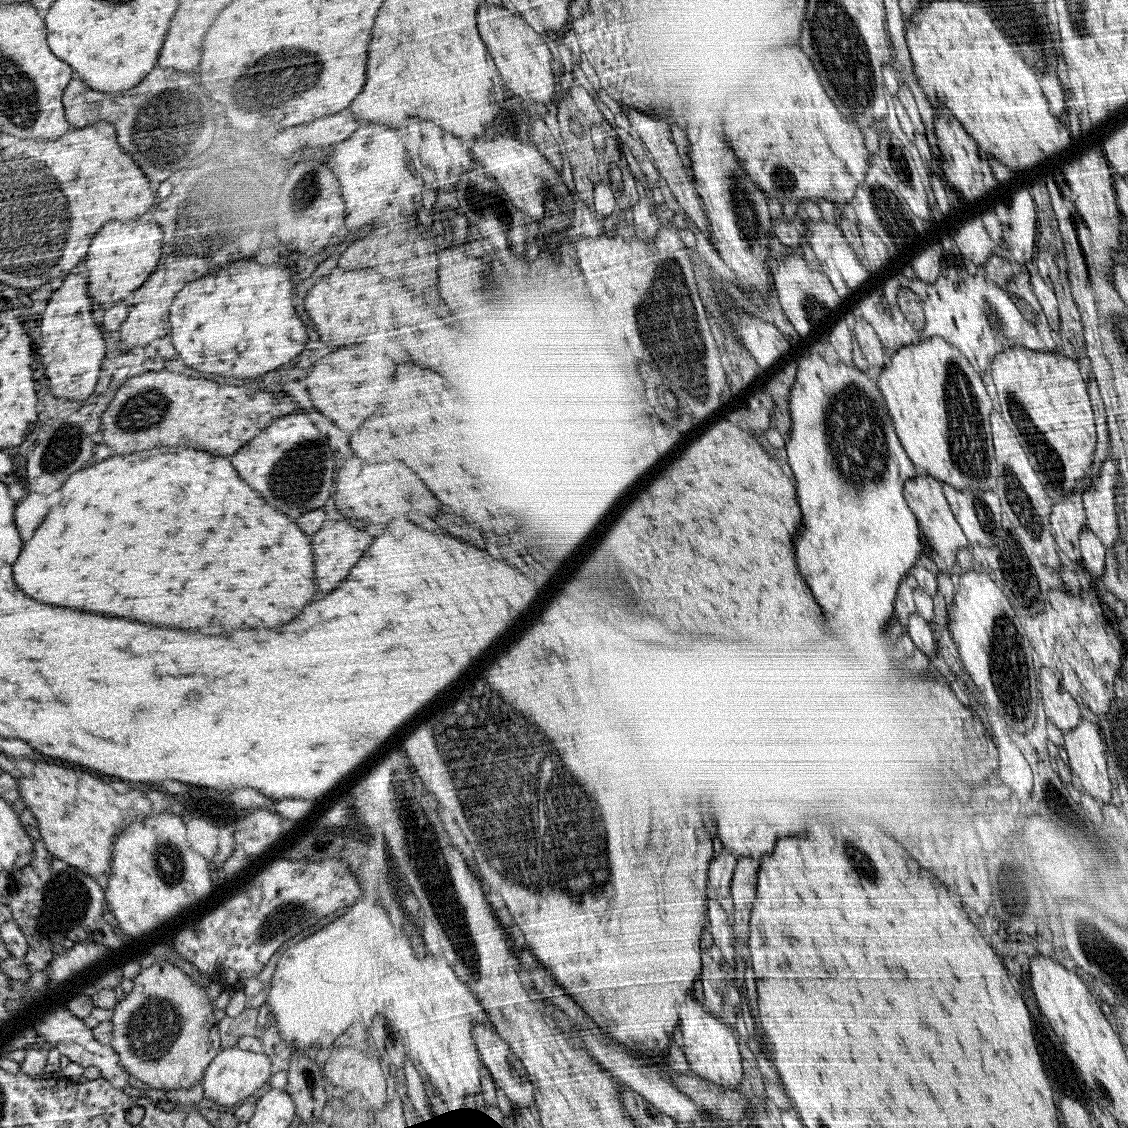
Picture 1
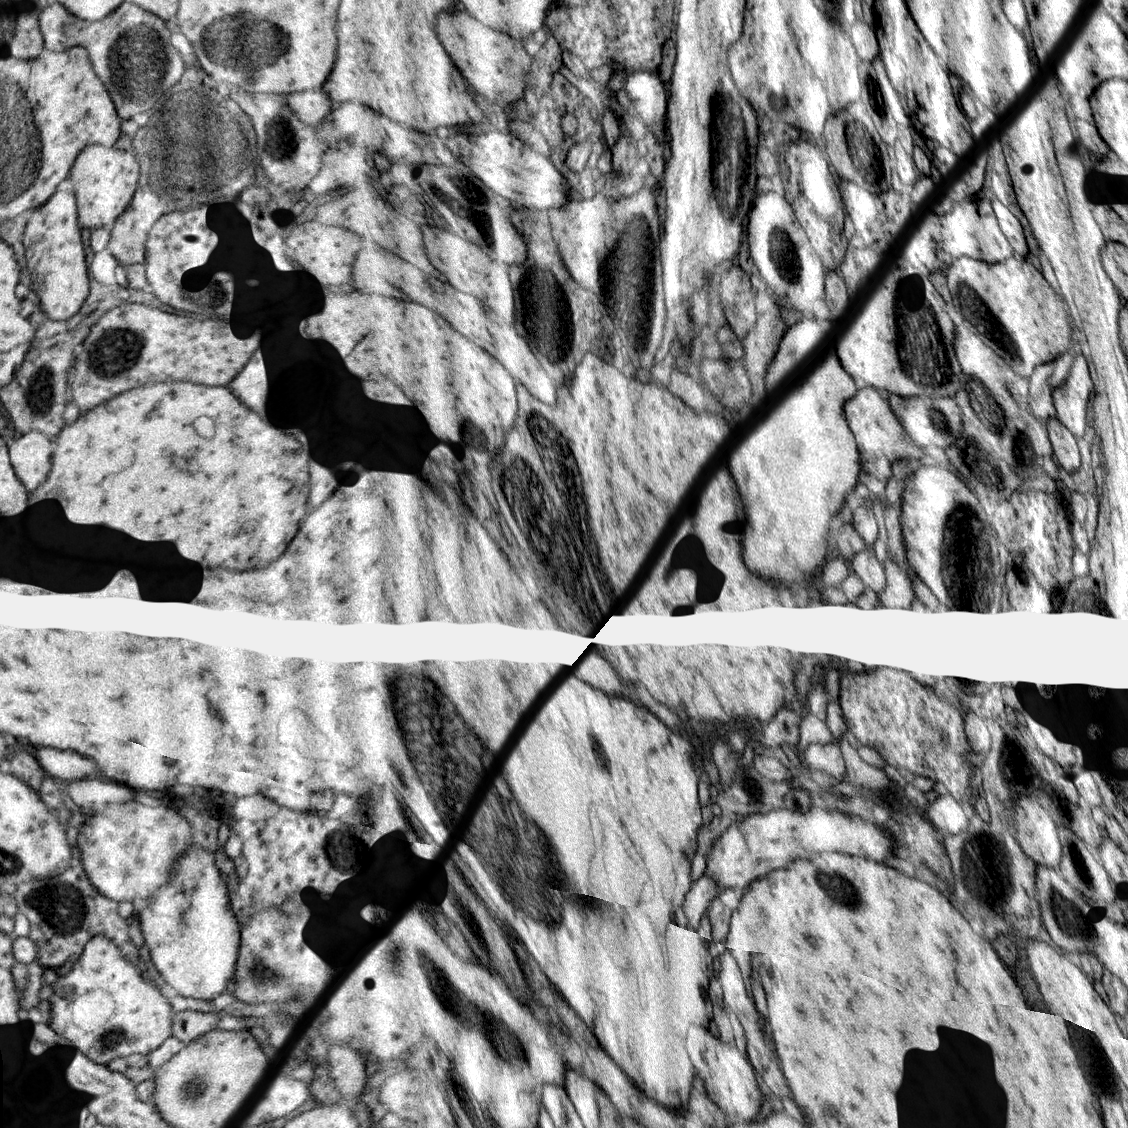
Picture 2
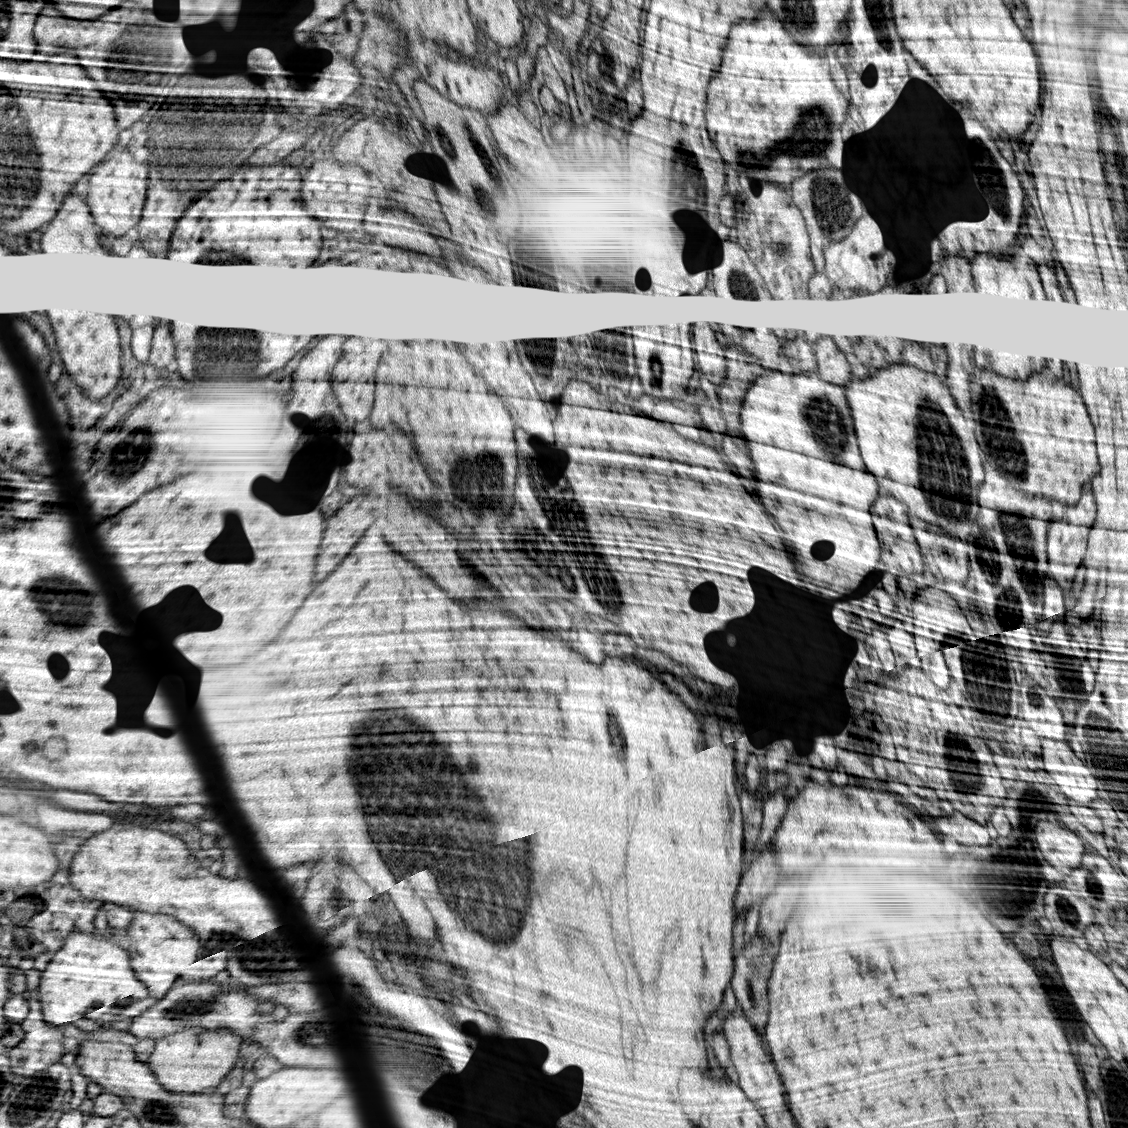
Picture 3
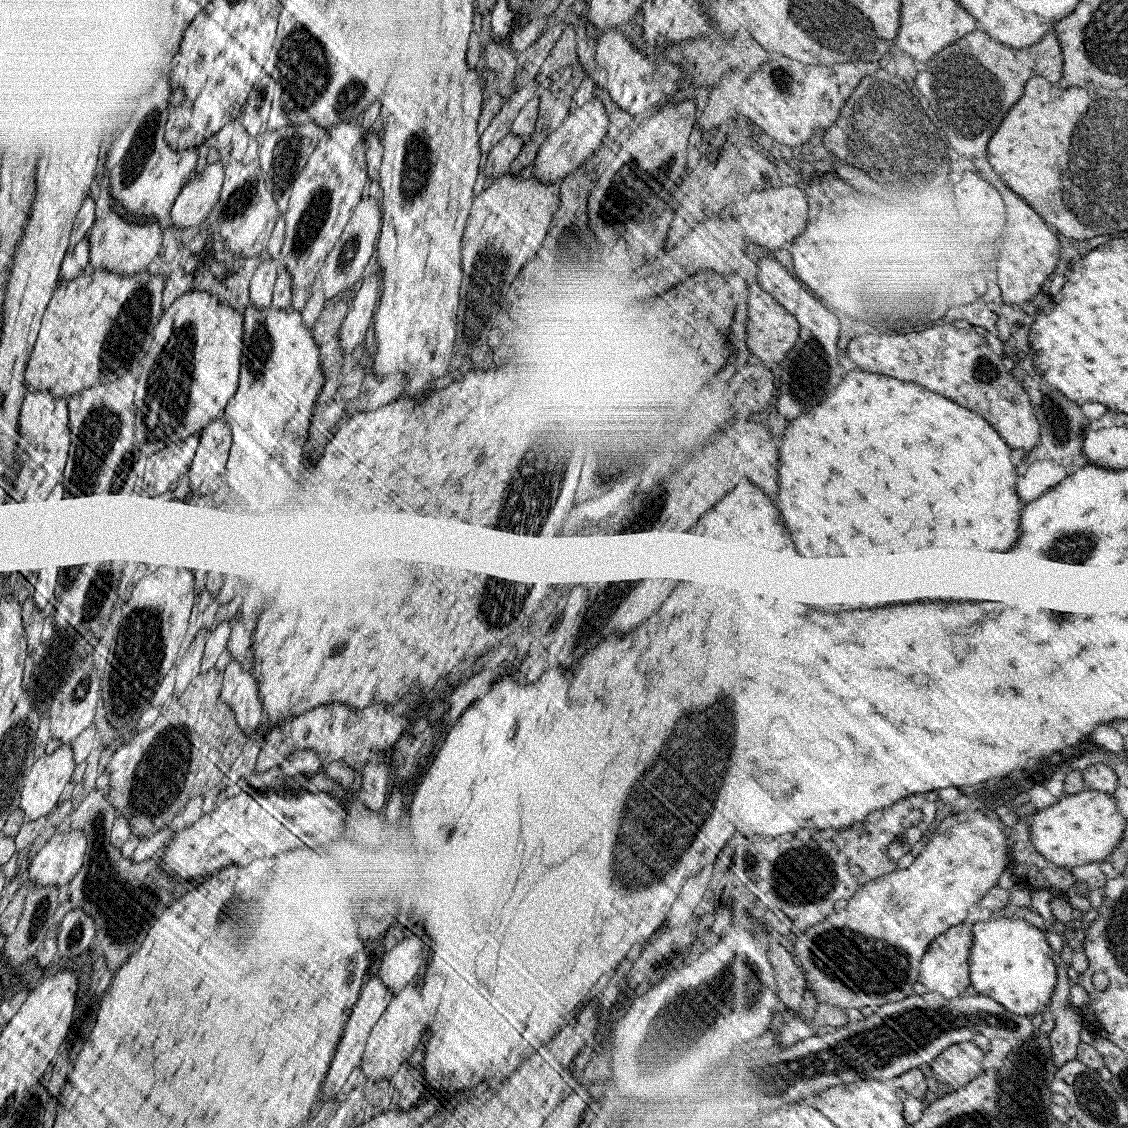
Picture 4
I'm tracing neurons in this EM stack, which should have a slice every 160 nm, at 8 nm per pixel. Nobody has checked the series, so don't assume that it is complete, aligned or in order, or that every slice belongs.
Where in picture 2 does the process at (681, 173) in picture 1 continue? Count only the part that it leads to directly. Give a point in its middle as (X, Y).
(651, 102)

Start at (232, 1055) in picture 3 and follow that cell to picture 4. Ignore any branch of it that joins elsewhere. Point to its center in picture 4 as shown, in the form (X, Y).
(957, 1066)

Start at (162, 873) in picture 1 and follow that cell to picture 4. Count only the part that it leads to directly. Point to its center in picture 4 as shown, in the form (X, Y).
(945, 967)

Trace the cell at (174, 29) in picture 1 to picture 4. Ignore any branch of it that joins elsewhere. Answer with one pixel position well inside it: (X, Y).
(932, 18)

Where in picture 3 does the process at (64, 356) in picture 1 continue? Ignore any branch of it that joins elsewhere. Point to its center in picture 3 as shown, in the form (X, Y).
(86, 335)

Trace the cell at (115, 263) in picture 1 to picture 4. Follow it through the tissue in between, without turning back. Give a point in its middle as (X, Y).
(981, 210)

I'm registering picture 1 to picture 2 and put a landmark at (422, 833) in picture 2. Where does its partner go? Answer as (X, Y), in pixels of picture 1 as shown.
(417, 793)

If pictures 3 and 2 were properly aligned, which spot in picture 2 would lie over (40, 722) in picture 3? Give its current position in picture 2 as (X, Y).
(22, 668)

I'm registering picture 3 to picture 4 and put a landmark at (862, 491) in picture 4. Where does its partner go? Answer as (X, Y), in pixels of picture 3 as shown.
(238, 576)

